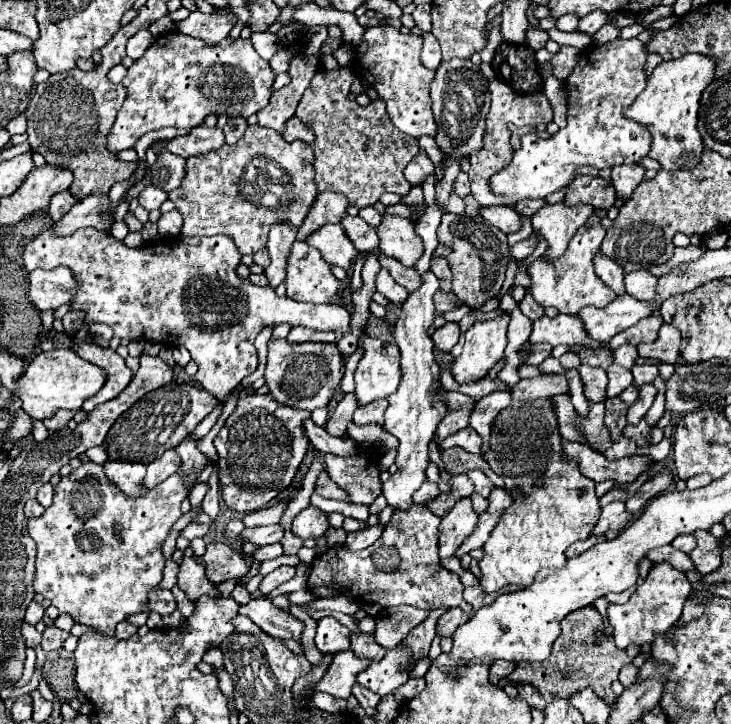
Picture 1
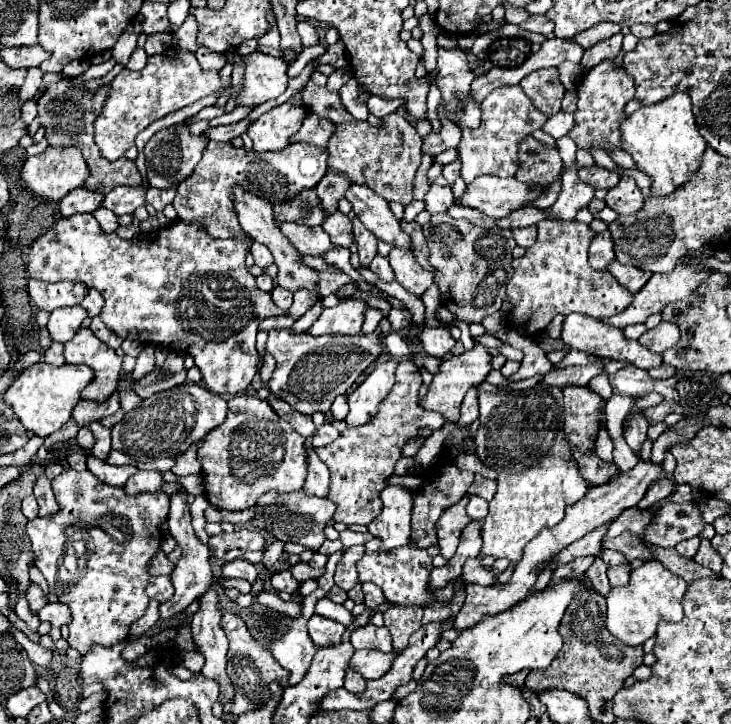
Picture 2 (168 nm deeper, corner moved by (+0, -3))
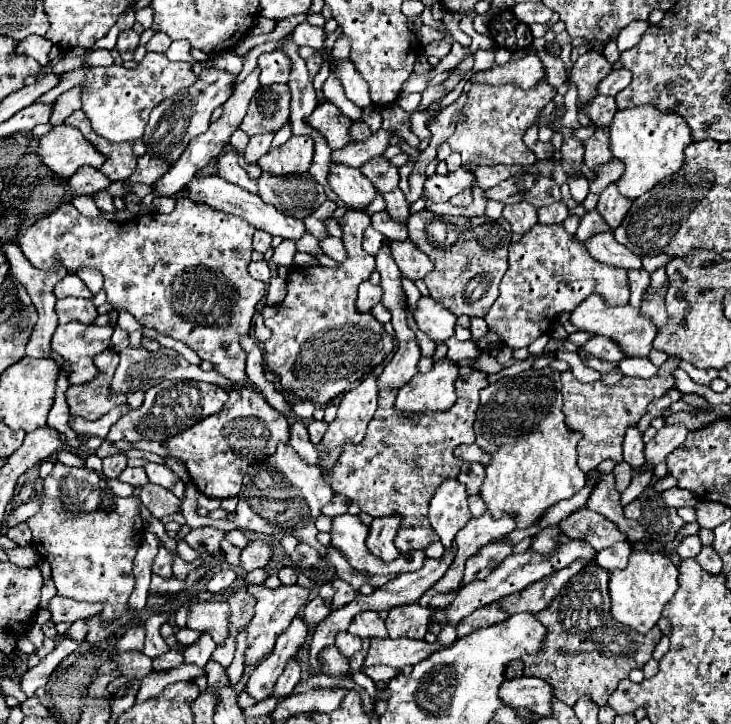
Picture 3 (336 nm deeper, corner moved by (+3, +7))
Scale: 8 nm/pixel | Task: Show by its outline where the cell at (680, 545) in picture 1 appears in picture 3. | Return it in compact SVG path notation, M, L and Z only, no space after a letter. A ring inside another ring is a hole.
M685 536L681 540L681 544L677 546L677 554L681 558L695 558L701 552L701 548L703 548L703 544L701 544L699 536Z

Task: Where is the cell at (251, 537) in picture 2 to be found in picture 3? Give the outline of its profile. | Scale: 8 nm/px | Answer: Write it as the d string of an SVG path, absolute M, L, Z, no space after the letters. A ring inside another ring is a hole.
M197 528L185 536L185 542L201 554L213 554L213 552L221 550L219 542L223 538L225 538L225 532L221 532L217 528Z

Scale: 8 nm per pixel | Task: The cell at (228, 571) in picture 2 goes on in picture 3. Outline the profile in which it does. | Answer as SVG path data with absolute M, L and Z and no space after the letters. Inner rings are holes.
M259 540L251 542L241 552L241 564L243 564L241 568L245 572L251 572L255 568L265 568L269 564L271 556L273 556L273 546L271 544L259 542Z

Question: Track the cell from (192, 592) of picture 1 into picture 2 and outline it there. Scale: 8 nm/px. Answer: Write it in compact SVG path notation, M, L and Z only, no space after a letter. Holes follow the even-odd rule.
M210 588L200 596L200 608L192 616L190 624L192 624L194 642L198 644L200 652L206 658L202 674L220 684L220 702L226 704L232 698L232 684L228 682L226 676L228 640L220 622L222 622L222 610L220 610L218 592Z

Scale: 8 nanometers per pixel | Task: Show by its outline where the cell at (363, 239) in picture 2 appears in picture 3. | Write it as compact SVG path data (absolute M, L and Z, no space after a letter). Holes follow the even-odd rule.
M349 210L341 218L341 230L343 230L343 246L347 250L347 260L341 262L337 268L327 266L293 266L289 268L287 278L287 294L279 304L279 310L273 318L265 320L265 326L271 330L271 338L263 344L265 350L265 364L267 370L271 370L275 376L279 376L281 386L289 392L299 396L301 400L311 400L315 404L329 404L333 398L349 392L355 382L363 378L363 374L371 374L373 368L377 368L393 350L395 338L385 332L383 324L373 318L373 314L361 314L355 306L357 300L357 286L365 280L369 280L371 272L375 270L373 256L363 252L361 238L363 230L371 224L369 216L365 212Z

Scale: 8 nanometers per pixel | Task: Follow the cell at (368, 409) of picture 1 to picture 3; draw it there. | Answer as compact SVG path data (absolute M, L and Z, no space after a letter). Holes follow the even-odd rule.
M471 372L467 376L461 376L455 384L457 402L453 404L453 408L449 408L447 412L429 412L425 416L401 416L401 414L397 414L397 410L393 408L397 392L393 392L389 388L381 390L379 392L379 408L377 408L379 416L375 416L369 422L363 442L357 444L357 448L345 448L345 452L341 454L341 460L337 460L333 472L325 474L333 492L343 494L345 498L349 498L349 502L361 506L361 510L367 512L369 516L377 518L377 516L405 514L405 518L401 518L401 524L397 530L397 550L401 554L407 554L411 550L423 550L431 542L439 540L439 536L435 534L435 530L431 528L429 518L427 518L429 500L433 498L433 492L437 490L437 486L445 478L457 478L457 472L461 472L463 462L459 458L455 458L453 450L459 444L475 442L473 422L475 422L475 412L479 408L479 390L485 386L489 386L485 372Z

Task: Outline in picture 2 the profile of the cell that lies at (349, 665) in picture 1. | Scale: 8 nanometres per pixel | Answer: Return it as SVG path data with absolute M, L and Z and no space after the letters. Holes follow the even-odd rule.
M356 650L348 662L348 668L360 672L366 680L380 678L380 674L384 674L384 670L388 670L388 666L392 664L394 656L396 652L384 654L378 650Z

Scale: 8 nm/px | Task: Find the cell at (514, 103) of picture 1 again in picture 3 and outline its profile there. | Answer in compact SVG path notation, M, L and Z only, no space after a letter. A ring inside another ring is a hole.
M539 82L535 88L523 90L513 84L503 84L501 88L487 88L485 84L475 84L467 92L467 104L463 106L455 132L449 136L447 144L451 150L463 156L463 168L473 170L477 166L497 166L497 164L517 164L529 166L535 162L535 154L523 144L523 134L535 124L539 112L553 100L557 90Z

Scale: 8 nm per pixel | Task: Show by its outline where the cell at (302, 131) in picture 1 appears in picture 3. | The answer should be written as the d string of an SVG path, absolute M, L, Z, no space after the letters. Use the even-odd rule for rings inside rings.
M331 102L317 106L313 110L313 114L309 118L305 118L305 122L309 126L313 126L315 130L319 130L333 150L345 148L351 140L349 138L351 120L345 114L341 114L341 110Z

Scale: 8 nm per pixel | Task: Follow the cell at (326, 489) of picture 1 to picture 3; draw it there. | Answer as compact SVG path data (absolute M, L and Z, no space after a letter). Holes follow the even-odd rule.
M297 420L289 426L289 432L291 432L289 444L297 450L297 454L301 454L301 458L309 460L309 464L317 464L317 450L315 450L315 446L311 444L311 440L307 436L305 424L301 420Z

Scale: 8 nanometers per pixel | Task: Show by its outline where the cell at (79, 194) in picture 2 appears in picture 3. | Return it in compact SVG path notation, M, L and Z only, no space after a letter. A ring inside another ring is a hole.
M83 166L79 168L71 178L69 178L69 186L73 188L75 194L95 194L105 190L111 184L111 180L107 180L107 176L101 176L101 172L97 168L91 166Z

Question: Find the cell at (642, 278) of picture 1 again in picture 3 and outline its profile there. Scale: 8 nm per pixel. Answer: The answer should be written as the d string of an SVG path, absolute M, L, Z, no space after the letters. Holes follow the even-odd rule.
M599 232L597 236L591 236L589 240L585 240L583 246L595 260L603 264L625 268L625 270L641 268L641 258L629 252L625 246L617 244L617 240L613 240L613 232Z

